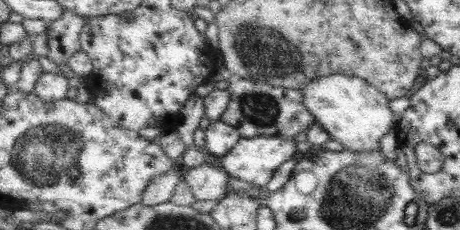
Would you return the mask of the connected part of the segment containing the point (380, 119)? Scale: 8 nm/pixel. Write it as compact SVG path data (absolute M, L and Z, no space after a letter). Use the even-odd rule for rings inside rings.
M341 73L314 78L303 87L306 107L314 114L315 124L319 123L332 139L342 143L346 150L357 152L380 152L380 139L395 129L394 113L390 109L390 98L374 84L368 83L360 76L349 76Z

